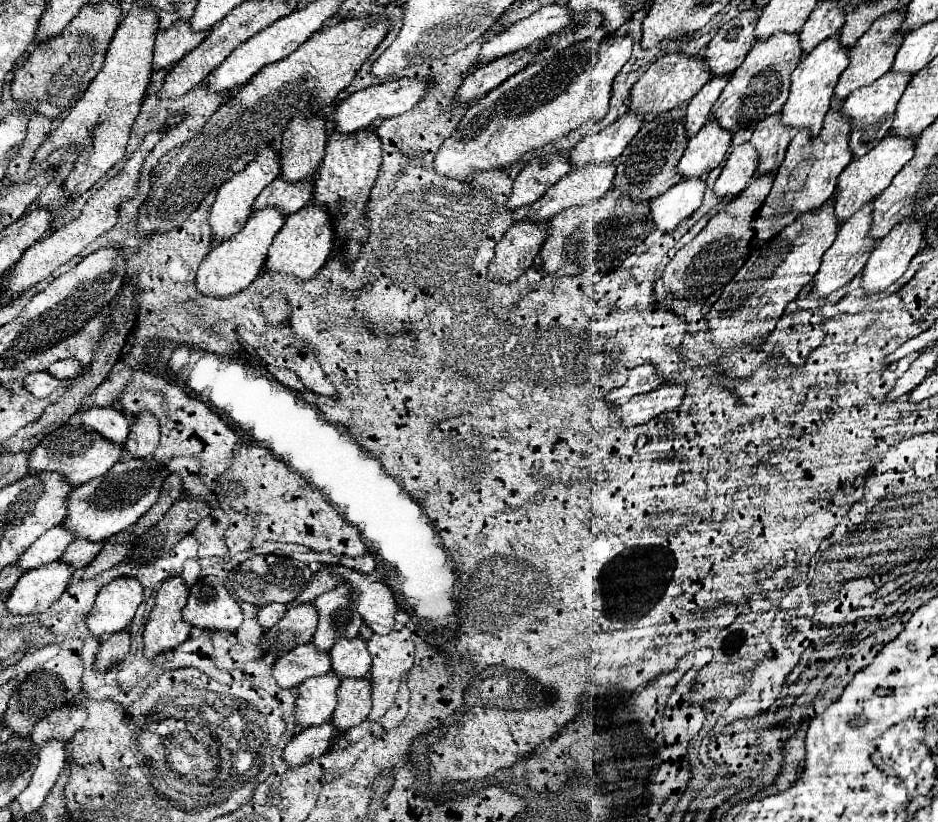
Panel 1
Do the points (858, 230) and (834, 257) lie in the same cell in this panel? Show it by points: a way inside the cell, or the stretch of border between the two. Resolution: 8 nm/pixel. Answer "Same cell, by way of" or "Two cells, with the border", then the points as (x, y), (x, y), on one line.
Same cell, by way of (832, 256)

